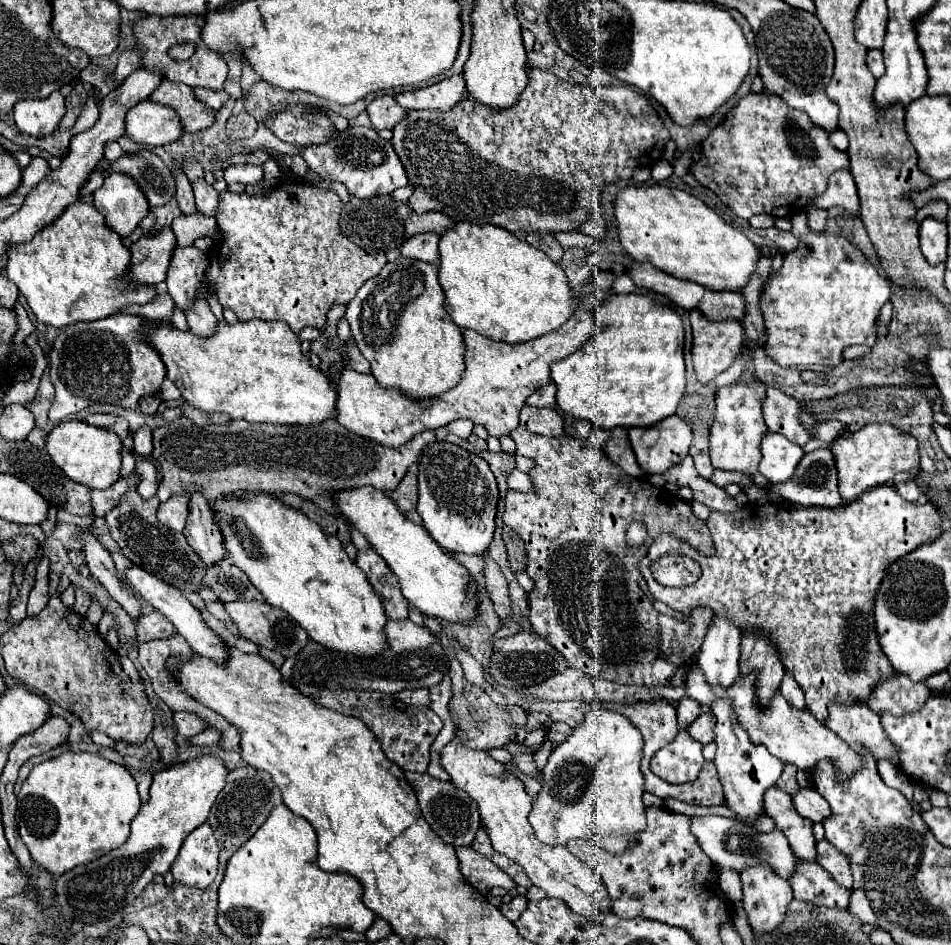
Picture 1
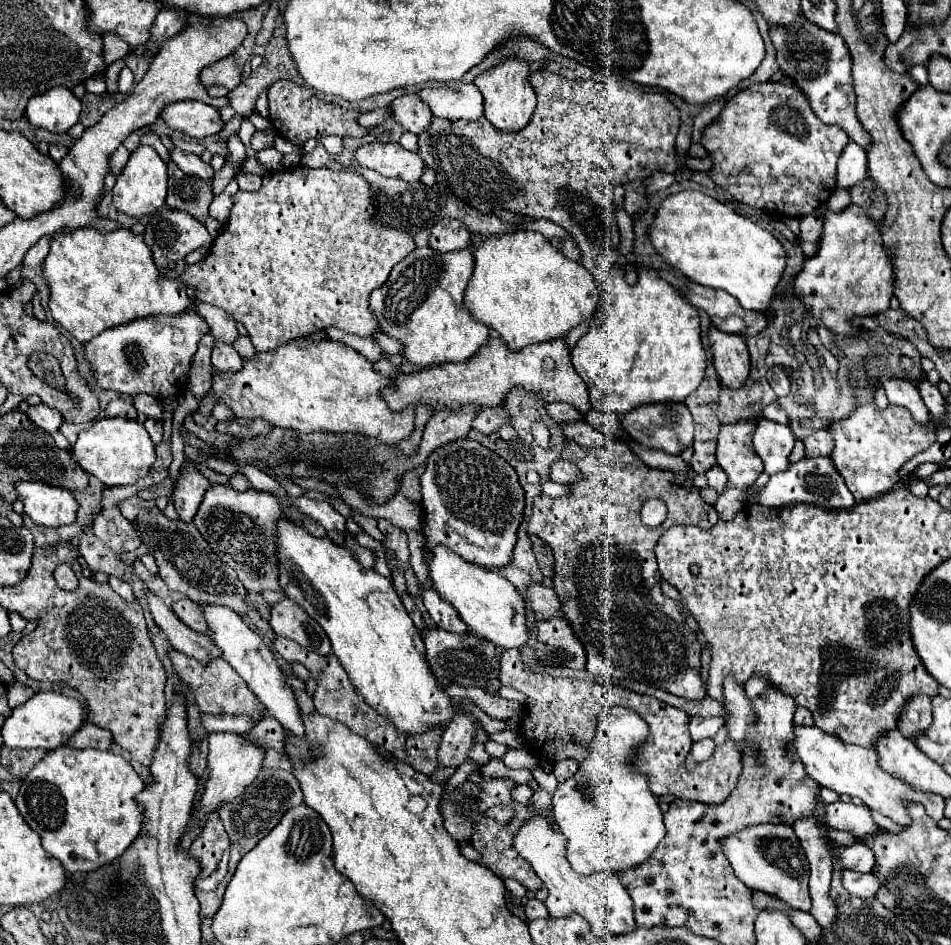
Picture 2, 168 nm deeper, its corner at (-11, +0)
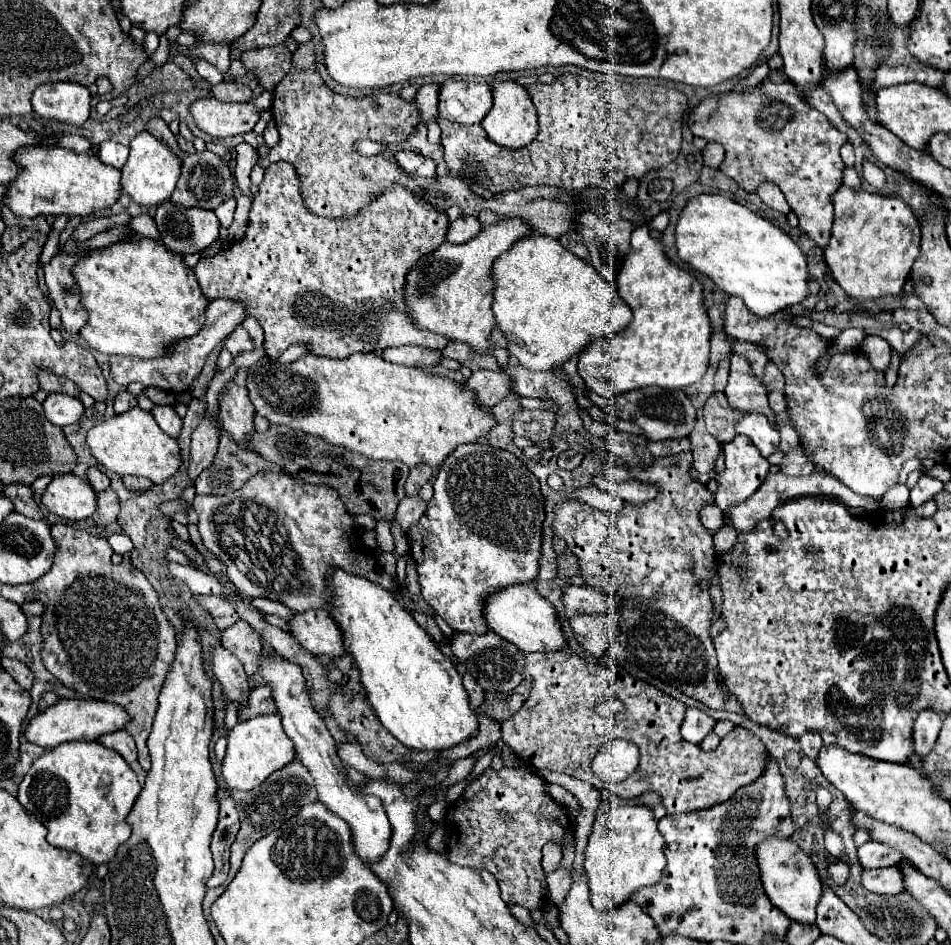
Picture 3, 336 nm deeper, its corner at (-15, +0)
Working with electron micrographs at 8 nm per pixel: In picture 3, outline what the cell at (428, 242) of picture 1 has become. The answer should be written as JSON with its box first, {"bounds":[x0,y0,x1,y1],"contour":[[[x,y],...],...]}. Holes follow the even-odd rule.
{"bounds":[447,215,481,243],"contour":[[[463,215],[463,217],[455,219],[453,223],[449,223],[447,241],[451,241],[451,243],[467,243],[467,241],[473,239],[479,231],[481,231],[481,223],[479,223],[479,227],[477,227],[477,217]]]}

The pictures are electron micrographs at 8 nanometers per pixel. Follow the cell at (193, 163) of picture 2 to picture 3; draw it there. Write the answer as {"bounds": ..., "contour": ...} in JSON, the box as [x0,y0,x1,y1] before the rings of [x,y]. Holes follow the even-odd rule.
{"bounds":[145,117,183,157],"contour":[[[153,117],[153,119],[149,119],[149,123],[147,123],[147,127],[145,127],[153,137],[157,137],[159,141],[163,141],[163,143],[167,143],[179,157],[183,157],[183,153],[181,153],[181,149],[177,147],[177,141],[175,141],[175,135],[169,131],[169,127],[167,127],[167,123],[161,119],[161,117]]]}

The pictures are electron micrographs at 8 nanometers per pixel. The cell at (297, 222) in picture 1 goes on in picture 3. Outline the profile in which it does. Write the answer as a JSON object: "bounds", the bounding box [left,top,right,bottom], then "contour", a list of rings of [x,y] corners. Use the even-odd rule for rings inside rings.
{"bounds":[193,161,449,359],"contour":[[[277,161],[265,169],[265,179],[251,205],[243,239],[213,257],[201,257],[193,271],[209,301],[231,297],[247,305],[249,315],[255,317],[265,331],[265,353],[271,359],[277,359],[293,343],[305,345],[309,353],[317,357],[331,359],[347,359],[353,353],[379,353],[387,347],[401,345],[443,349],[449,339],[419,329],[407,313],[405,277],[421,257],[445,243],[447,227],[449,219],[445,211],[403,191],[403,187],[387,189],[355,217],[327,219],[309,215],[301,203],[299,177],[295,175],[293,165]]]}

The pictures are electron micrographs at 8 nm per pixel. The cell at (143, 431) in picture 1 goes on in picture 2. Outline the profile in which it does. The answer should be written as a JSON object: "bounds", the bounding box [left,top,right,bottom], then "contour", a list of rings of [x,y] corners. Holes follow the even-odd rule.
{"bounds":[145,419,163,445],"contour":[[[147,419],[145,421],[145,429],[151,435],[151,441],[155,445],[159,445],[161,443],[161,437],[163,437],[163,423],[161,421],[155,421],[155,419]]]}

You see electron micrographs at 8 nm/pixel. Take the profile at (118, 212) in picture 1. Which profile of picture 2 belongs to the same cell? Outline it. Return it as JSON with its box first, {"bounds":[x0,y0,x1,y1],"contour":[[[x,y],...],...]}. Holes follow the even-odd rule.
{"bounds":[113,145,167,217],"contour":[[[139,145],[131,157],[129,163],[123,167],[121,175],[117,177],[117,183],[113,187],[113,205],[115,209],[123,211],[129,217],[145,217],[153,215],[163,203],[167,195],[167,165],[165,161],[157,155],[155,149]]]}

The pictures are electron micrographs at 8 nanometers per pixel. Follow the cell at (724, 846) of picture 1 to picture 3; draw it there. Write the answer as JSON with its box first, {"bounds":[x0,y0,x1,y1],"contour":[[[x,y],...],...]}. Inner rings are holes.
{"bounds":[757,839,821,925],"contour":[[[765,839],[757,851],[757,863],[761,867],[761,879],[771,903],[783,911],[791,921],[803,925],[815,925],[815,909],[821,899],[821,883],[815,865],[791,839]]]}

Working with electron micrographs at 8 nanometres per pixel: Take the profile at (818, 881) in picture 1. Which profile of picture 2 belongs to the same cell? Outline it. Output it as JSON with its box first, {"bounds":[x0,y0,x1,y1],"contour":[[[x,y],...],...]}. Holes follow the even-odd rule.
{"bounds":[843,871,879,897],"contour":[[[843,871],[843,887],[849,891],[853,897],[873,897],[875,891],[879,889],[879,881],[871,873],[857,873],[857,871]]]}

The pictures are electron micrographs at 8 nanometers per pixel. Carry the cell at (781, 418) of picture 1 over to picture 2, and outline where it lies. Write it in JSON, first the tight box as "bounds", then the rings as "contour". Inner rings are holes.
{"bounds":[763,403,789,425],"contour":[[[771,403],[769,407],[765,407],[763,409],[763,415],[767,417],[767,419],[771,419],[771,421],[775,421],[775,423],[783,423],[783,425],[789,425],[789,417],[787,417],[787,413],[777,405],[777,403]]]}

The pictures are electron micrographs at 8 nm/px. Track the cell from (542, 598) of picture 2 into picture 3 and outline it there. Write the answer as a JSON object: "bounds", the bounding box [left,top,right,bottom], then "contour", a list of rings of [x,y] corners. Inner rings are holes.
{"bounds":[563,585,619,617],"contour":[[[571,585],[563,591],[563,603],[569,617],[583,613],[615,613],[619,601],[603,591],[595,591],[587,585]]]}

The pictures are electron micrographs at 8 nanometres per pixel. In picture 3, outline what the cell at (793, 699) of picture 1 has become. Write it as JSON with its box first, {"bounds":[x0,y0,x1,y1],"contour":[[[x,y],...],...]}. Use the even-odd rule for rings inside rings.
{"bounds":[799,733,823,759],"contour":[[[807,733],[807,735],[803,735],[801,739],[799,739],[799,743],[801,743],[801,749],[803,749],[803,753],[809,757],[809,759],[817,759],[817,755],[819,755],[819,751],[821,751],[821,747],[823,747],[823,741],[821,741],[821,737],[817,735],[817,733]]]}

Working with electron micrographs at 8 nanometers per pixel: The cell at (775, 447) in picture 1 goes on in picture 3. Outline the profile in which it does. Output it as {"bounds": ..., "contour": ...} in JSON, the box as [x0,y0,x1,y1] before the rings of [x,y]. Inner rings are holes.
{"bounds":[735,413,779,457],"contour":[[[751,413],[751,415],[743,415],[737,419],[735,423],[735,431],[739,435],[749,437],[755,447],[761,451],[763,457],[769,457],[771,453],[775,453],[779,447],[779,431],[769,423],[769,419],[765,415],[759,413]]]}

